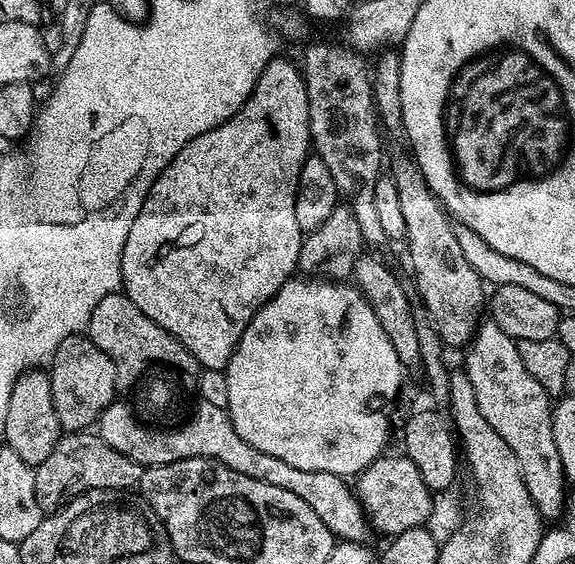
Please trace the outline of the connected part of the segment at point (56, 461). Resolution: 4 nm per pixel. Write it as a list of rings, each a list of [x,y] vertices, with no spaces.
[[[67,432],[49,452],[48,458],[34,467],[37,484],[37,504],[45,512],[58,512],[77,496],[91,490],[131,490],[138,487],[144,467],[129,456],[121,456],[117,448],[109,448],[95,432]]]

